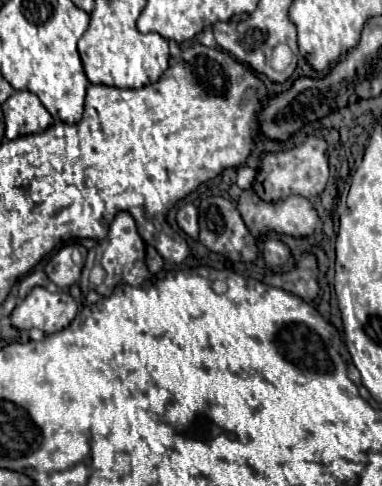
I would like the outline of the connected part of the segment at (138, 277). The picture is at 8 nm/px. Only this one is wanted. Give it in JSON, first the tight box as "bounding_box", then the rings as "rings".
{"bounding_box":[80,212,150,296],"rings":[[[118,212],[116,214],[114,222],[110,224],[108,236],[100,242],[100,248],[102,248],[102,258],[98,262],[104,268],[106,278],[104,278],[104,282],[100,286],[92,286],[88,282],[88,274],[94,268],[94,262],[96,262],[96,250],[92,248],[88,252],[88,260],[86,260],[86,266],[84,266],[84,272],[82,272],[82,280],[80,280],[80,288],[82,288],[84,294],[94,288],[102,296],[106,296],[106,294],[110,294],[110,290],[114,290],[114,286],[118,282],[130,282],[132,286],[140,286],[142,282],[146,282],[150,278],[150,272],[146,268],[146,246],[144,246],[144,240],[140,238],[140,234],[138,234],[138,228],[136,228],[134,218],[128,212]]]}

